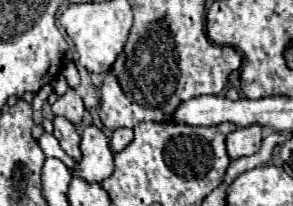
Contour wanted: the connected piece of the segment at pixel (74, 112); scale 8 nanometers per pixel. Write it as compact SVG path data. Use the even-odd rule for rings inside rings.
M68 89L68 91L52 105L52 111L54 111L54 115L66 117L68 121L72 121L72 123L76 125L76 123L80 123L82 117L84 117L82 97L80 97L74 89Z

